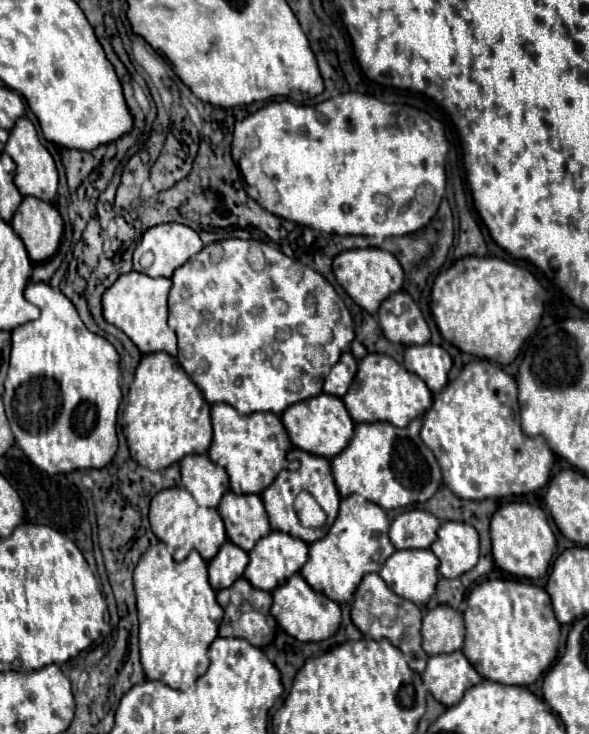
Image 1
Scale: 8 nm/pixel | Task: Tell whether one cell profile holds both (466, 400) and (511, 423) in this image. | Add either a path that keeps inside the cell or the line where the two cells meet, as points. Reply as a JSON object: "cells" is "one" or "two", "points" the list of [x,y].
{"cells":"one","points":[[490,412],[508,429]]}

